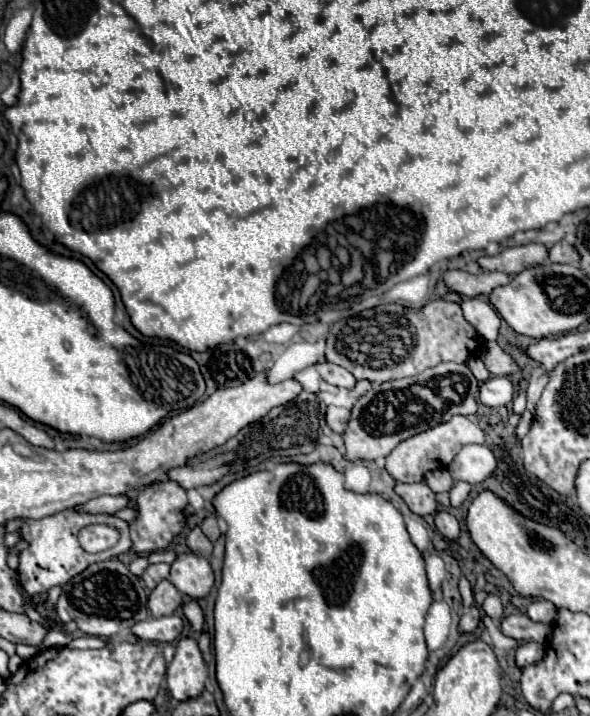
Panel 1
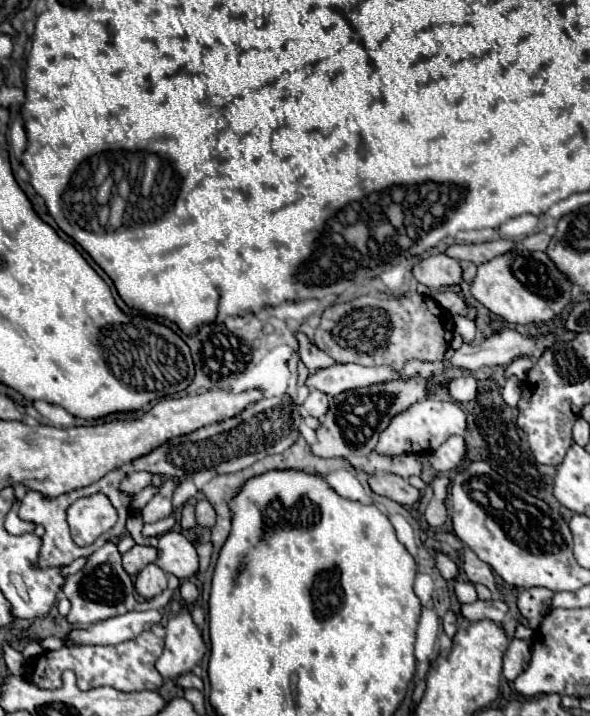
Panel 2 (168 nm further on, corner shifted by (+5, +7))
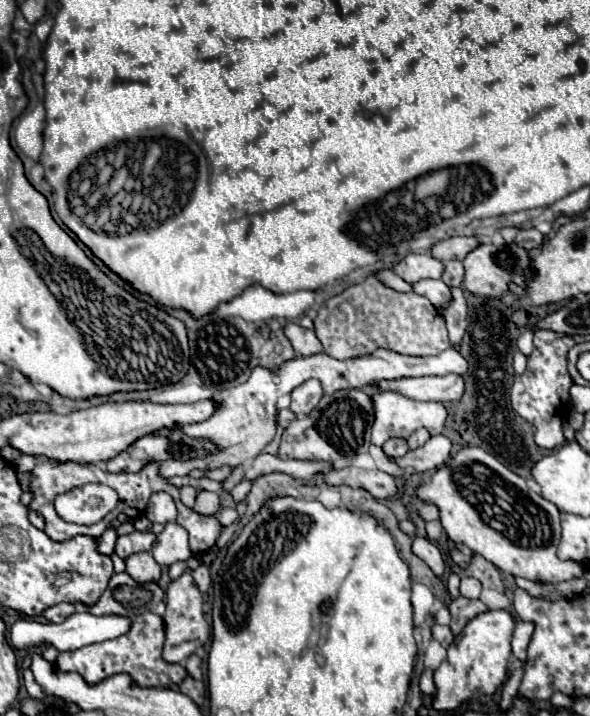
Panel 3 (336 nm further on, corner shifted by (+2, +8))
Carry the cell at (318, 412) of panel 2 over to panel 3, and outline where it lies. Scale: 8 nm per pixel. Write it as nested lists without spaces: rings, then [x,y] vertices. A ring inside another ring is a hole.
[[[308,379],[308,381],[304,381],[304,385],[298,385],[290,393],[290,411],[294,411],[298,417],[308,415],[318,405],[322,395],[324,395],[324,391],[322,391],[320,381]]]

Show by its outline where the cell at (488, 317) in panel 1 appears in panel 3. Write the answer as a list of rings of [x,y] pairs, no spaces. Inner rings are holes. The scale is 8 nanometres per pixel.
[[[424,279],[424,281],[416,281],[412,283],[412,291],[418,295],[424,295],[426,299],[430,299],[430,303],[434,307],[444,307],[452,295],[448,285],[444,285],[442,279]]]

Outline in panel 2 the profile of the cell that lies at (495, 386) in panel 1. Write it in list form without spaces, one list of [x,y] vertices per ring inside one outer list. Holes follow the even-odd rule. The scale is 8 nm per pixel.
[[[471,374],[451,380],[447,386],[451,390],[451,398],[457,402],[469,402],[469,400],[477,398],[477,378]]]

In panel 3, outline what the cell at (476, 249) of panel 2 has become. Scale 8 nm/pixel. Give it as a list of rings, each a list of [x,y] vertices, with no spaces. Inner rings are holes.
[[[448,237],[448,239],[434,243],[430,255],[442,263],[448,259],[460,259],[462,261],[468,255],[468,251],[472,251],[478,245],[480,245],[480,241],[476,237]]]

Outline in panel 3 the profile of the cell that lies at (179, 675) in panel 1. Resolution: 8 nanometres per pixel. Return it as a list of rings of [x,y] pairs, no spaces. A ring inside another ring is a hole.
[[[182,573],[176,581],[170,583],[166,591],[166,613],[164,613],[164,625],[166,625],[166,643],[162,657],[170,663],[180,663],[188,655],[192,655],[200,645],[208,641],[210,627],[204,619],[202,611],[202,593],[198,591],[198,585],[190,573]]]

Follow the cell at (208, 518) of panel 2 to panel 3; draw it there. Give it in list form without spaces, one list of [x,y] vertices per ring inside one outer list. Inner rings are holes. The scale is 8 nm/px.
[[[200,491],[194,503],[194,511],[200,515],[216,515],[220,511],[220,503],[218,503],[218,495],[210,493],[210,491]]]

